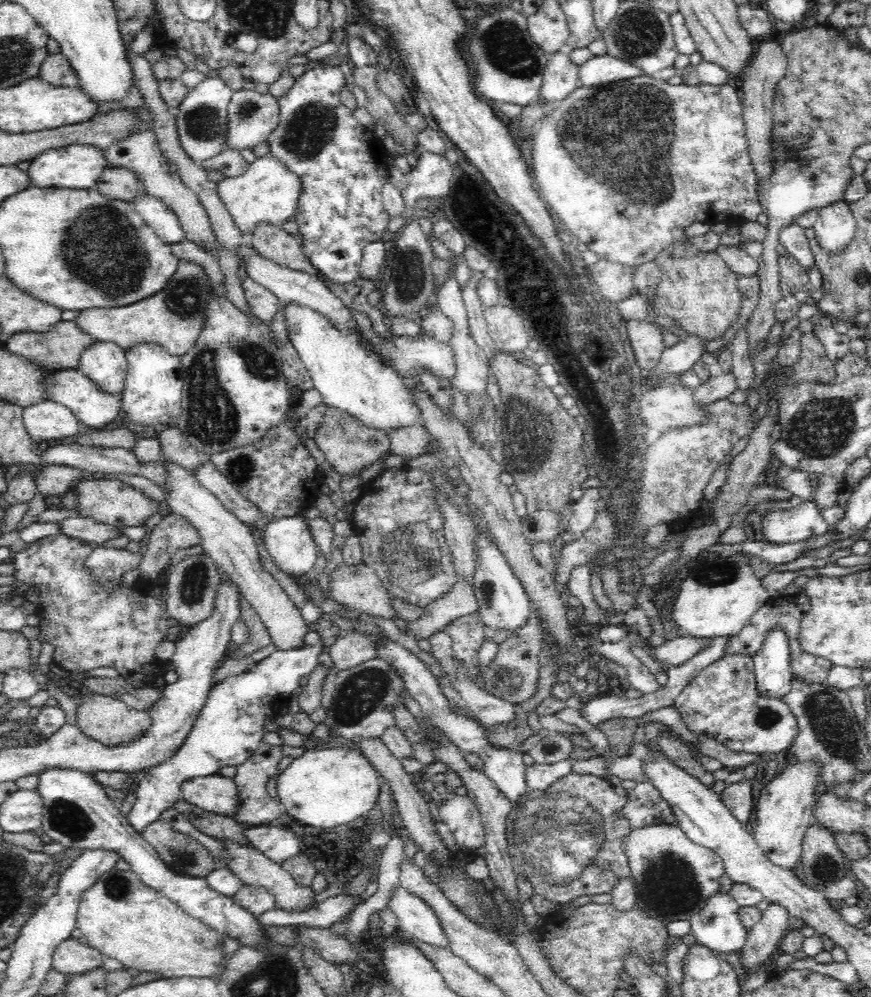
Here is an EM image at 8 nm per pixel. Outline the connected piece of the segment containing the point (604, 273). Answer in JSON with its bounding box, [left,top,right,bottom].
[589,259,635,305]

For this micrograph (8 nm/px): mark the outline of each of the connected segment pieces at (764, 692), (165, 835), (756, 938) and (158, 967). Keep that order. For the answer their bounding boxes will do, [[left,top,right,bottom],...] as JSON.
[[753,628,791,699],[142,820,216,878],[741,903,790,975],[76,868,229,980]]

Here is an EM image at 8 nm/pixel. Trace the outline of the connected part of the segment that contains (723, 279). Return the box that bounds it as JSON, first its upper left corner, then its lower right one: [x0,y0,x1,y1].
[654,236,741,338]

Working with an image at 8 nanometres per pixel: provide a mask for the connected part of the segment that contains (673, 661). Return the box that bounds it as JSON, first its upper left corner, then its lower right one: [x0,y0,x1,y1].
[653,637,713,667]

